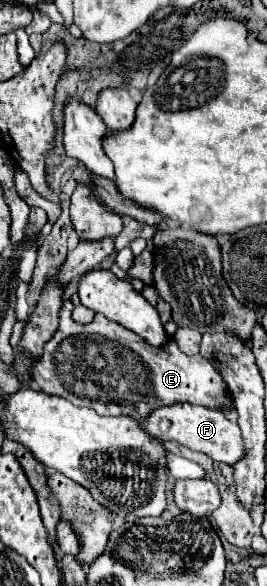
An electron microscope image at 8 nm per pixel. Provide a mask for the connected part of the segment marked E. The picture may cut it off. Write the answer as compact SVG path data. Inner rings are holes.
M64 299L60 309L60 325L50 341L46 341L46 349L42 351L42 357L38 359L38 365L32 369L32 379L38 383L38 387L50 395L60 395L68 401L72 401L76 407L88 407L94 409L98 415L128 415L128 417L144 417L150 411L154 411L160 405L170 403L196 403L210 409L234 409L232 399L226 395L228 385L224 379L216 373L214 365L206 361L202 355L188 357L184 355L178 345L170 339L166 345L154 347L142 337L138 337L134 331L122 327L120 323L108 321L102 315L96 315L92 323L80 325L72 319L72 301Z

